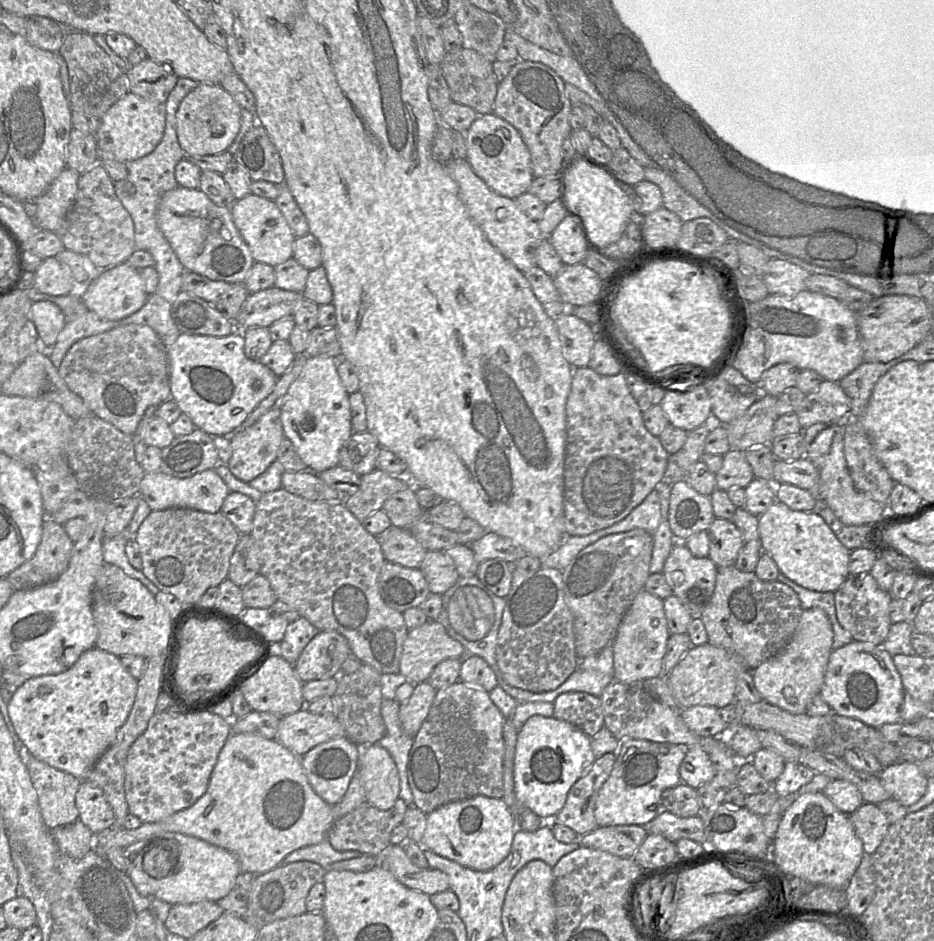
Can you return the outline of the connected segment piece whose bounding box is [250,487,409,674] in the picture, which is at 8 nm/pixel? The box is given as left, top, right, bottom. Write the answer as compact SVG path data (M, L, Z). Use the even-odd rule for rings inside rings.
M281 487L275 491L263 493L261 498L256 502L253 528L250 534L253 536L259 547L259 560L261 565L260 574L268 579L278 600L285 602L297 610L301 617L306 618L320 631L333 630L343 635L348 641L351 652L363 663L374 667L379 673L399 673L403 643L409 630L405 625L403 614L388 606L380 594L378 577L386 560L381 549L379 538L370 534L363 527L362 522L360 522L352 512L350 512L343 504L310 501L292 494Z

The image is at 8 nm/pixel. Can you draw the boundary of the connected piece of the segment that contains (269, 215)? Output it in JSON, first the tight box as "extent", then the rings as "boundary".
{"extent":[230,193,296,267],"boundary":[[[249,193],[236,200],[230,210],[233,222],[248,245],[255,262],[275,267],[293,257],[296,238],[273,200]]]}

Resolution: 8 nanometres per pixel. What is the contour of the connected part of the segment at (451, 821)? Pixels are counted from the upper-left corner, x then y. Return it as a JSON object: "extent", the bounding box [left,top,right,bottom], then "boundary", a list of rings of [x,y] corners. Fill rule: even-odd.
{"extent":[420,796,517,871],"boundary":[[[475,796],[443,805],[427,814],[420,845],[476,871],[488,871],[510,853],[517,820],[502,798]]]}

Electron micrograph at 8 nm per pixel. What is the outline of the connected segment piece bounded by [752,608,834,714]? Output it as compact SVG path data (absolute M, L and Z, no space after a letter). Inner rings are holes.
M811 608L803 611L797 629L786 648L752 671L754 686L762 699L792 714L805 714L808 702L819 694L823 685L829 657L833 651L833 637L831 622L821 608Z

